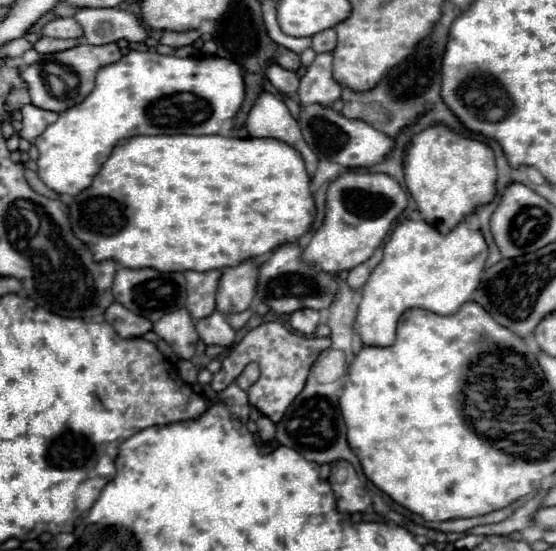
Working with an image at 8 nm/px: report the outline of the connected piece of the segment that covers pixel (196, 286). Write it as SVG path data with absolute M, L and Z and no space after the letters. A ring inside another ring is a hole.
M188 270L184 272L186 278L186 310L192 314L192 318L198 322L200 318L206 318L208 314L214 312L214 296L216 296L216 286L220 278L220 270L210 270L210 272L194 272Z

